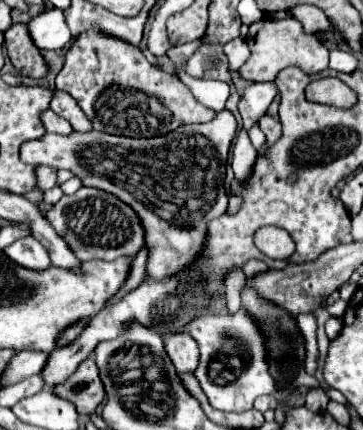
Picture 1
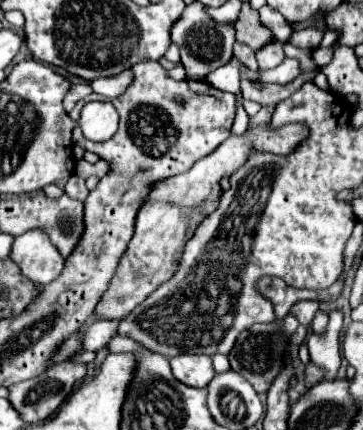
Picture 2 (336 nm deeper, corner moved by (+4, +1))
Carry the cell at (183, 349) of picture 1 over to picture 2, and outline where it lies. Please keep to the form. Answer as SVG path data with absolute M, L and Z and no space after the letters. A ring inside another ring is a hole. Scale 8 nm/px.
M177 355L171 359L173 375L191 387L205 387L213 379L211 357L205 355Z

